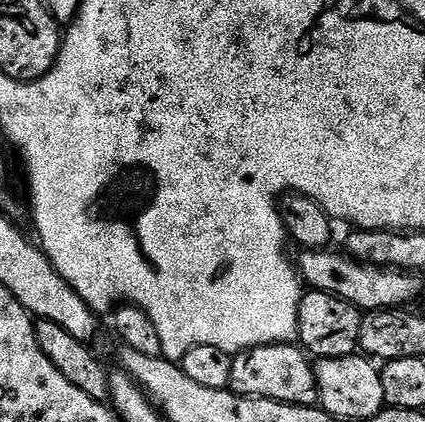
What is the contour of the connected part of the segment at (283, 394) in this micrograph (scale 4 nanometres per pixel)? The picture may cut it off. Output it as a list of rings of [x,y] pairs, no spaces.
[[[296,344],[260,345],[236,354],[231,363],[229,390],[238,397],[262,397],[288,405],[318,404],[317,370],[304,349]]]

